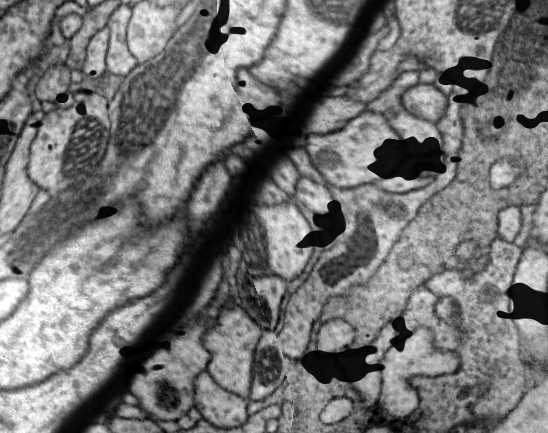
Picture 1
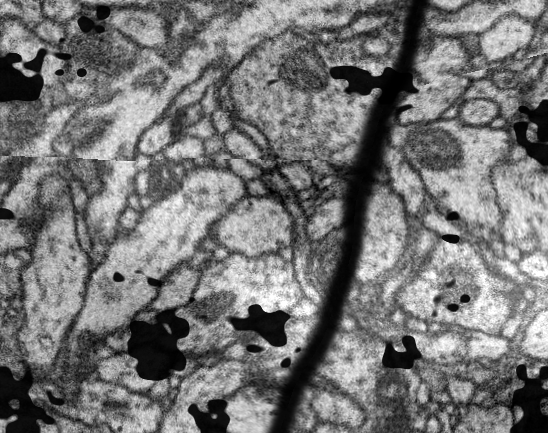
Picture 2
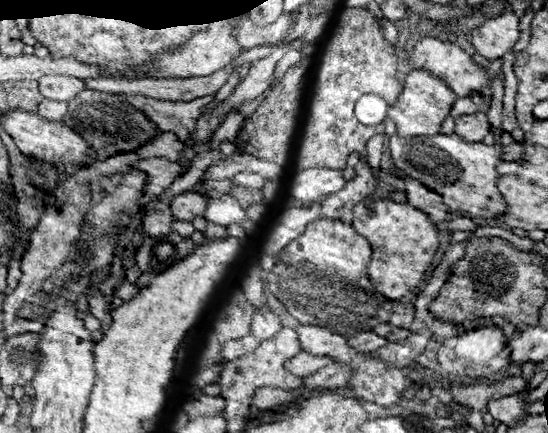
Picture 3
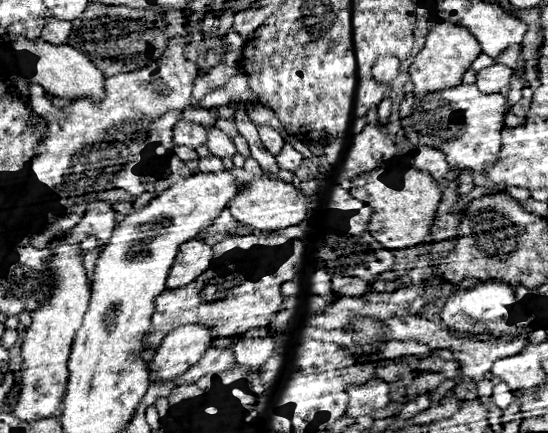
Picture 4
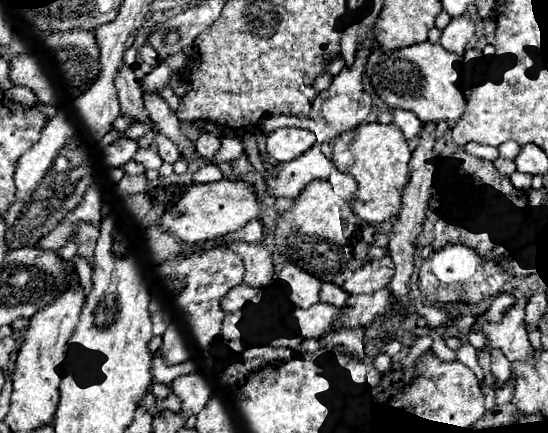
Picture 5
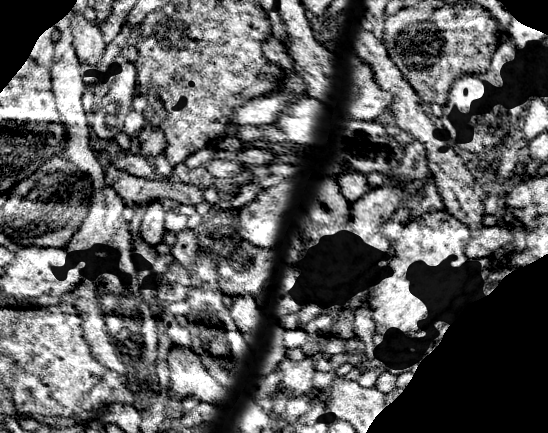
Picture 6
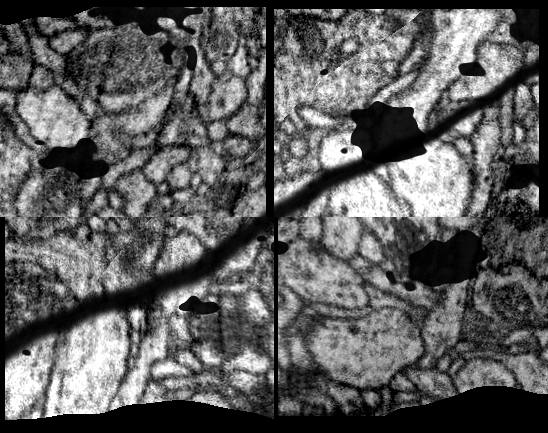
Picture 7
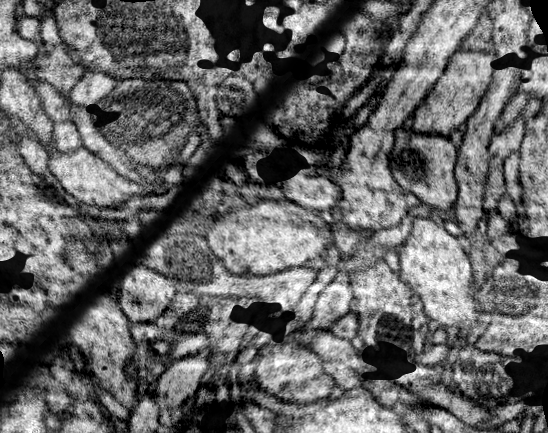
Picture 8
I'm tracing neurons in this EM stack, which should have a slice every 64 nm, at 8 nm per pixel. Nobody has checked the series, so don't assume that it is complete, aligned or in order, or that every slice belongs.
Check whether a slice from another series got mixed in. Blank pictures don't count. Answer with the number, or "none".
1

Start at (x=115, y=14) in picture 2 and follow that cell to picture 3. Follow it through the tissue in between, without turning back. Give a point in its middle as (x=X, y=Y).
(x=172, y=116)

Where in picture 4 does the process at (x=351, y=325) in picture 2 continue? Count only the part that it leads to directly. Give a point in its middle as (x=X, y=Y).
(x=346, y=286)

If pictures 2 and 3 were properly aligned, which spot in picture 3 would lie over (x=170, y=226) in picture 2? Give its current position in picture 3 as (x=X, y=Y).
(x=174, y=296)

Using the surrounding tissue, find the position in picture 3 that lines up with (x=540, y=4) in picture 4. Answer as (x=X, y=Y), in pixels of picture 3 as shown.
(x=509, y=52)

